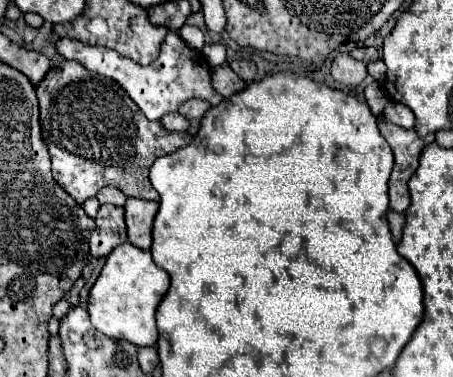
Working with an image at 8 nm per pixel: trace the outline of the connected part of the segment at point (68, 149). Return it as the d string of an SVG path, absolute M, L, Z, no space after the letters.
M63 61L59 67L53 67L45 79L37 85L37 99L41 107L41 127L43 139L49 145L51 153L51 171L53 179L79 203L83 205L89 197L95 197L97 191L105 185L117 187L127 197L159 201L157 191L149 183L149 169L153 161L161 155L173 153L179 147L191 143L191 135L169 133L159 121L149 121L131 97L121 89L119 83L87 71L77 61Z

